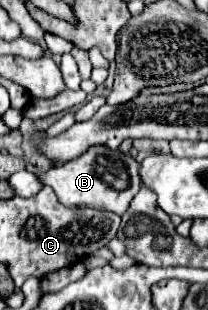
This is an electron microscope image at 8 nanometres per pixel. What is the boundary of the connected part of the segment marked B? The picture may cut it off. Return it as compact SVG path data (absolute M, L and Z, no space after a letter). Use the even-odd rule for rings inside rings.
M93 146L79 158L65 162L61 168L51 168L47 174L39 174L41 182L51 186L57 198L65 206L89 206L95 210L109 210L119 216L125 214L133 196L139 192L139 164L133 156L121 154L119 150L109 150L105 146ZM113 186L127 186L125 190L115 190Z

